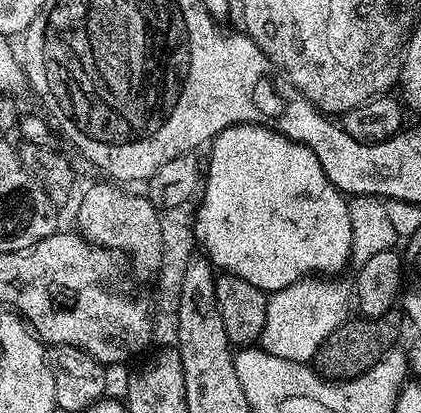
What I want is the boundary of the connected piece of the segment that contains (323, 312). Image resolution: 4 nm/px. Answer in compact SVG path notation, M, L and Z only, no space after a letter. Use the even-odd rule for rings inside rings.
M308 278L298 280L285 290L270 293L267 309L265 310L265 326L261 330L257 344L269 354L277 354L277 358L285 358L289 362L307 364L314 361L317 350L349 318L347 312L347 300L349 304L349 288L343 284L334 284L331 278Z

